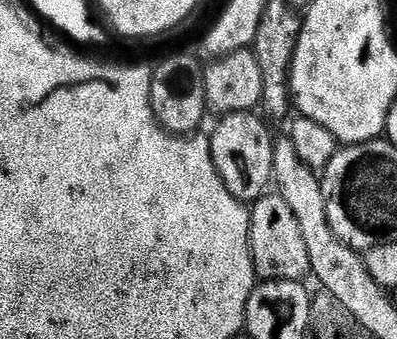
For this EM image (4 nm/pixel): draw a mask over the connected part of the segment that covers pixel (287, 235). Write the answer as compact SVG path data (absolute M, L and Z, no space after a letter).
M266 193L252 204L249 212L249 240L251 257L258 280L295 281L308 280L311 275L311 260L307 254L304 238L295 212L283 201L280 193Z

